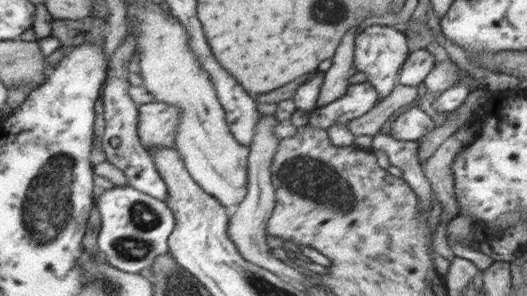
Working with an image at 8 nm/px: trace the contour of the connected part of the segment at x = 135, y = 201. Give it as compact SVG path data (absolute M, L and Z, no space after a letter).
M126 185L104 190L98 197L95 206L99 211L101 221L101 230L98 234L98 249L101 250L102 256L105 257L110 266L125 273L140 274L142 270L150 269L160 255L164 255L169 251L168 238L174 229L175 217L166 202L158 201L158 199L154 199L154 197Z

